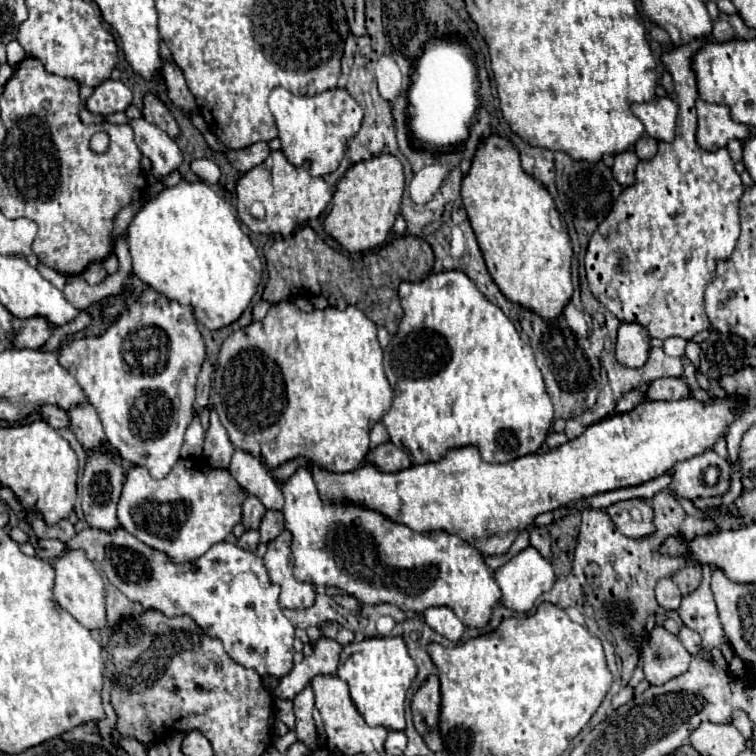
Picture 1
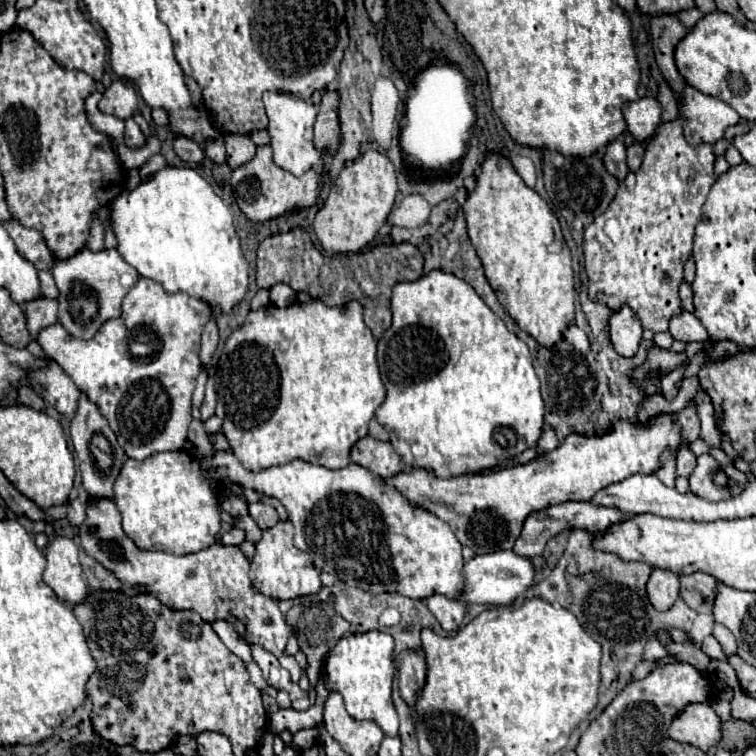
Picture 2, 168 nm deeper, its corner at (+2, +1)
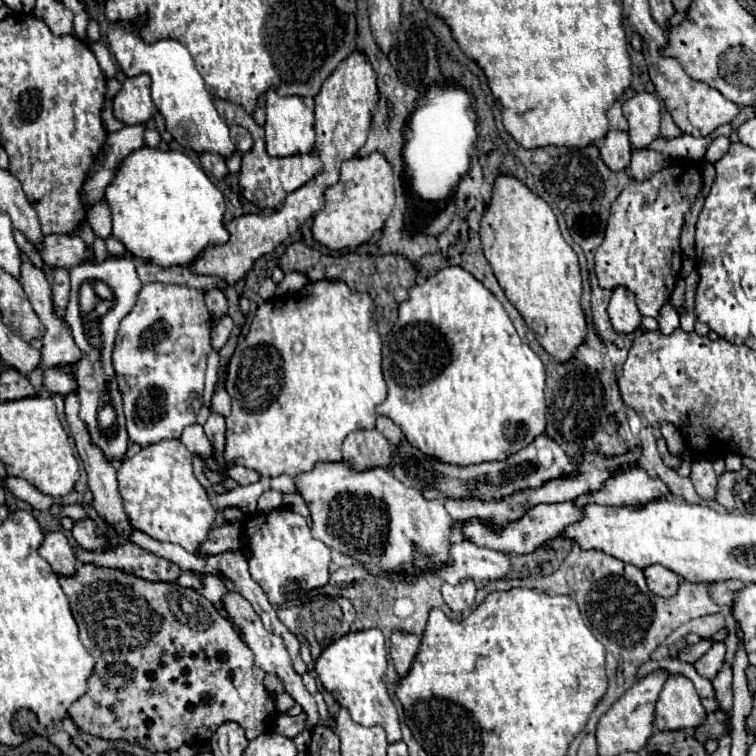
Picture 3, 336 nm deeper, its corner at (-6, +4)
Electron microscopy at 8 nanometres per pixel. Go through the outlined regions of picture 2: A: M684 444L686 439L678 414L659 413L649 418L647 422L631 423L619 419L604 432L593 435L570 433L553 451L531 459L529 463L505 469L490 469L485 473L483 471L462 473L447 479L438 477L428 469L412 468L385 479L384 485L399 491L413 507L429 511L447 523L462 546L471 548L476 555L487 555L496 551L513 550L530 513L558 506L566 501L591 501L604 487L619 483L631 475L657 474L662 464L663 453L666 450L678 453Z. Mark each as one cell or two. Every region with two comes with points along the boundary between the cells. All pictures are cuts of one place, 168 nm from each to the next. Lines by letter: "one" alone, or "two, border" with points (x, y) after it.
A: one

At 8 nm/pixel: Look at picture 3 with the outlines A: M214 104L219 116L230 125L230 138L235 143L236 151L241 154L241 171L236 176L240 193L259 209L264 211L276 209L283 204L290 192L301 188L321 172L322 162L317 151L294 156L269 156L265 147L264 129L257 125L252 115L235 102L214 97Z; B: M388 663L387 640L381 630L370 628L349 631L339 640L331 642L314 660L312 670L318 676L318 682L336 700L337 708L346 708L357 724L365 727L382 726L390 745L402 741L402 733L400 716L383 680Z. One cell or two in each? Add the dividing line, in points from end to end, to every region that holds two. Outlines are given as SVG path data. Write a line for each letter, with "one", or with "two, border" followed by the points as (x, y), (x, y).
A: two, border (230, 125), (237, 124), (244, 127), (252, 137), (251, 147), (241, 155)
B: one

